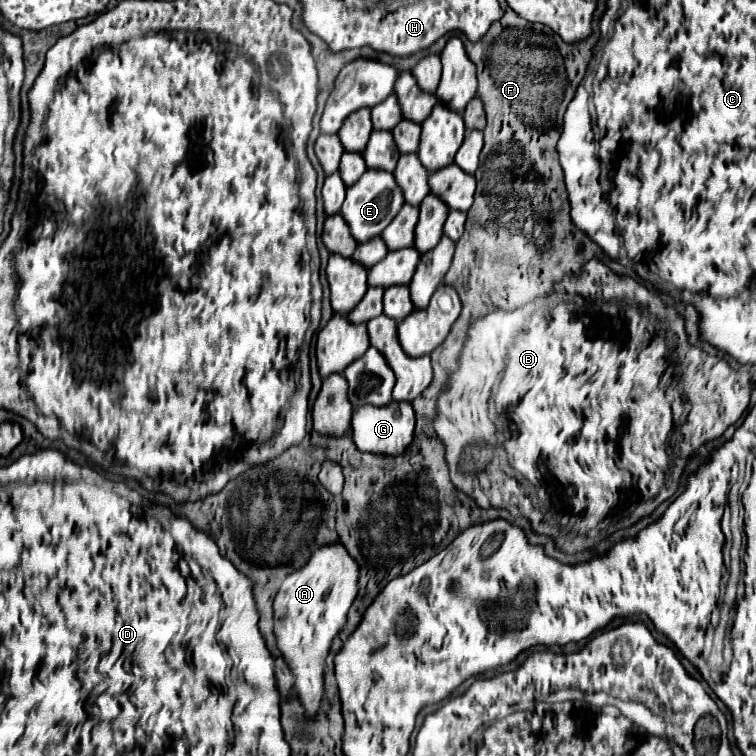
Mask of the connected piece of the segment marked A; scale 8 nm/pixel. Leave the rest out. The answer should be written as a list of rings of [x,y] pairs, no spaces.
[[[330,543],[316,549],[310,561],[290,573],[274,599],[274,631],[278,649],[288,665],[306,715],[316,715],[324,695],[324,665],[332,639],[346,623],[346,613],[358,593],[358,563],[342,545]]]

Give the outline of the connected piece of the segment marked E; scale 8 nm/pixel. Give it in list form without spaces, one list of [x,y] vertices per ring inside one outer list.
[[[366,171],[346,191],[346,199],[344,199],[344,205],[340,207],[340,215],[348,223],[352,237],[360,243],[360,241],[370,241],[372,237],[378,237],[388,227],[388,223],[396,217],[396,213],[402,209],[402,205],[404,205],[404,197],[402,197],[400,187],[396,185],[392,173]]]

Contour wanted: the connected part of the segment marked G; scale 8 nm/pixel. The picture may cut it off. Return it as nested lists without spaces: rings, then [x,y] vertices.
[[[390,403],[382,409],[376,409],[372,405],[364,405],[352,413],[352,439],[356,449],[364,453],[374,455],[390,455],[396,457],[406,451],[406,447],[412,443],[414,435],[414,409],[410,403]]]

